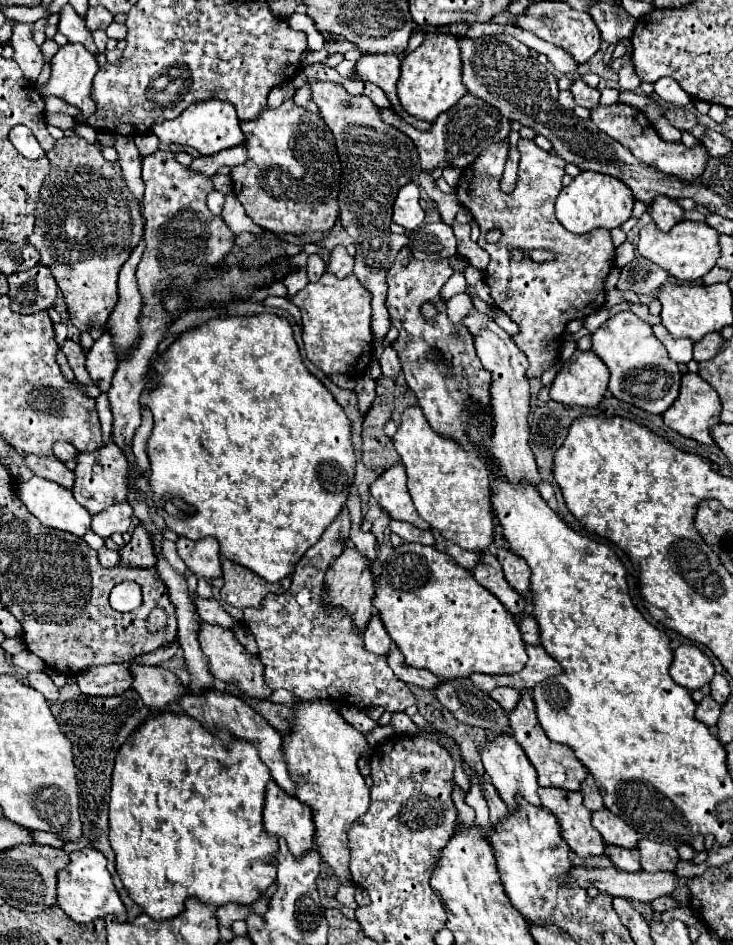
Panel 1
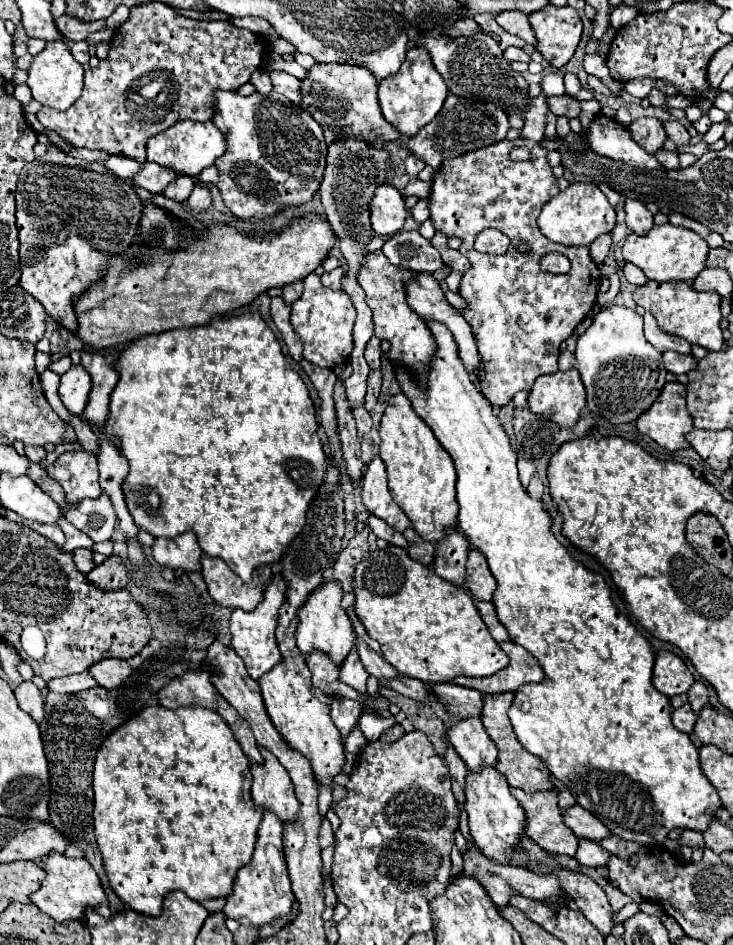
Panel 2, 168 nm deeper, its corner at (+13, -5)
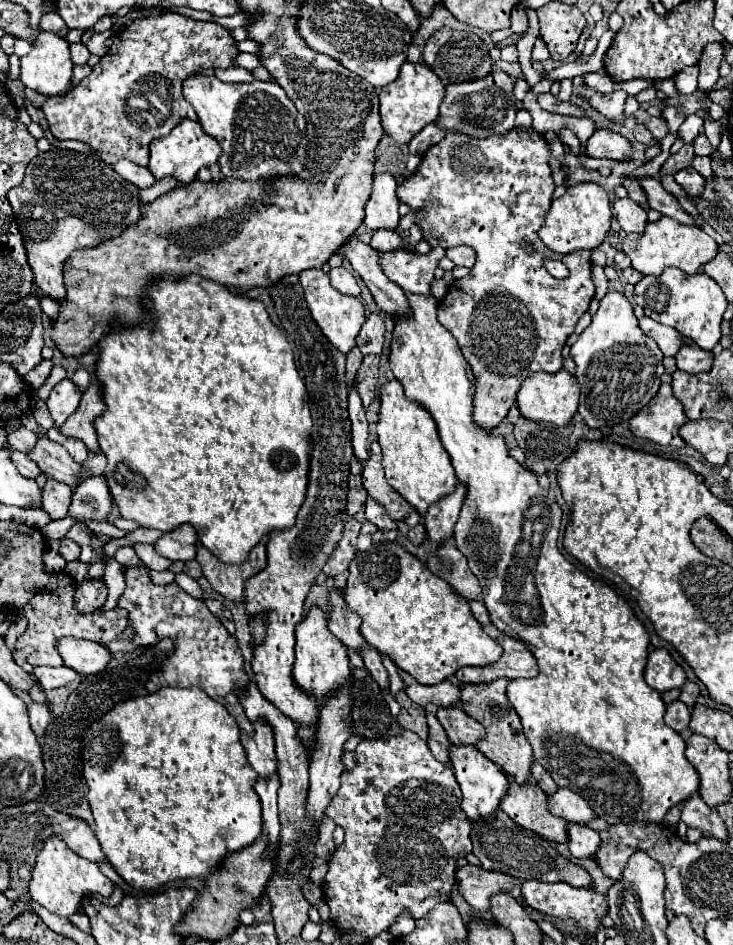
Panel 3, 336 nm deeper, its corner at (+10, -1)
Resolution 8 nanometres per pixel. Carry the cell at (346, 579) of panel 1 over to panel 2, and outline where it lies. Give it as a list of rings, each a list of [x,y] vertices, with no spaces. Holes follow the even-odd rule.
[[[326,582],[320,584],[320,588],[316,588],[308,600],[300,606],[298,610],[298,628],[296,628],[296,646],[300,650],[300,654],[308,656],[314,650],[320,650],[324,654],[330,656],[330,660],[334,664],[342,664],[344,658],[348,656],[348,652],[354,646],[354,630],[352,624],[346,616],[346,612],[340,608],[340,600],[342,600],[342,588],[338,582]]]

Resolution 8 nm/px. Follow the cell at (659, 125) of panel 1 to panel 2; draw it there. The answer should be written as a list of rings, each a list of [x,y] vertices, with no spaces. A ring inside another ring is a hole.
[[[664,148],[658,150],[656,154],[656,160],[666,168],[666,170],[680,170],[680,162],[678,162],[678,154],[676,152],[666,152]]]

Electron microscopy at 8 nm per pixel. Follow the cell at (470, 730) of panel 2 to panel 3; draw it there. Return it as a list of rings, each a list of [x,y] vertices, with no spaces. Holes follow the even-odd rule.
[[[453,706],[453,708],[439,708],[437,712],[439,722],[443,724],[449,740],[453,744],[477,744],[479,740],[483,740],[483,726],[473,720],[471,716],[465,714],[463,708]]]

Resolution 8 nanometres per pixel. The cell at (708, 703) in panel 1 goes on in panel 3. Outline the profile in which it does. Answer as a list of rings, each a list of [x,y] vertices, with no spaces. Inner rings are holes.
[[[675,700],[673,704],[667,706],[665,712],[665,724],[671,726],[677,732],[685,732],[689,728],[689,720],[691,720],[691,710],[687,708],[687,704],[683,704],[681,700]]]

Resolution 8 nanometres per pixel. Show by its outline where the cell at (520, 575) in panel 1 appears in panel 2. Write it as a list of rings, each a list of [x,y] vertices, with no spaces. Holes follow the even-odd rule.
[[[470,548],[468,552],[466,572],[468,572],[468,578],[464,582],[466,592],[470,592],[476,600],[490,602],[496,590],[496,580],[492,578],[492,572],[488,570],[486,558],[476,548]]]

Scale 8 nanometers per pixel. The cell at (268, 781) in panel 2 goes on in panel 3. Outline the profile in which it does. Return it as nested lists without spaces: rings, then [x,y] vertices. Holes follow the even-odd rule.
[[[253,724],[253,726],[255,736],[253,738],[241,736],[241,744],[247,752],[247,760],[253,766],[253,770],[261,778],[271,778],[273,774],[277,774],[277,758],[271,728],[267,728],[267,724]]]

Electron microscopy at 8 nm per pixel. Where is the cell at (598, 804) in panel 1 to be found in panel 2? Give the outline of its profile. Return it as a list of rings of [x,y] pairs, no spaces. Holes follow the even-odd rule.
[[[560,780],[554,782],[554,788],[556,788],[556,792],[558,792],[558,804],[560,804],[562,810],[566,810],[566,808],[570,808],[572,804],[576,804],[574,796],[568,792],[568,788],[564,788],[564,784],[562,784]]]

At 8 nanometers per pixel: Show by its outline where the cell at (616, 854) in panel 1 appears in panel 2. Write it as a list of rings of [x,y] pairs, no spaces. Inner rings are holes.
[[[580,838],[578,850],[576,850],[576,856],[574,856],[574,858],[576,858],[582,866],[592,866],[592,868],[596,868],[596,866],[604,866],[610,856],[612,856],[612,854],[610,854],[608,850],[604,850],[600,844],[596,844],[596,842],[592,842],[592,840]]]

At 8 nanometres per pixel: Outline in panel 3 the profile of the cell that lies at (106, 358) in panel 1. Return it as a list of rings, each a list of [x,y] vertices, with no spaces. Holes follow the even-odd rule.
[[[69,378],[61,380],[51,390],[47,406],[49,406],[49,412],[57,426],[61,426],[75,412],[75,408],[79,406],[79,400],[81,400],[81,390]]]

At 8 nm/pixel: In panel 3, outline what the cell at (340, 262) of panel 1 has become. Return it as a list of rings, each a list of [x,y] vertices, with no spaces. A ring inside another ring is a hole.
[[[343,266],[339,268],[331,268],[329,270],[329,278],[331,278],[331,286],[343,294],[349,294],[349,296],[359,296],[359,286],[357,286],[357,280],[353,278],[351,272],[347,272]]]

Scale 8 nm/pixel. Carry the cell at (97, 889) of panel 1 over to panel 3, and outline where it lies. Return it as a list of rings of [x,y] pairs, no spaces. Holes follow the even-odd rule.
[[[57,836],[47,838],[41,852],[37,854],[37,864],[35,864],[31,886],[29,886],[31,898],[57,916],[71,916],[77,910],[81,898],[89,892],[109,898],[113,892],[113,882],[99,870],[97,864],[71,852],[63,844],[63,840],[59,840]]]

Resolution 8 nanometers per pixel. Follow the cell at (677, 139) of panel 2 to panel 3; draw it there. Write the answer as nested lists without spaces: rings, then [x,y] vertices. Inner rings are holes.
[[[639,110],[635,116],[637,116],[637,122],[645,124],[651,130],[651,134],[653,134],[655,140],[663,140],[669,134],[667,120],[663,116],[649,116],[645,110]]]

